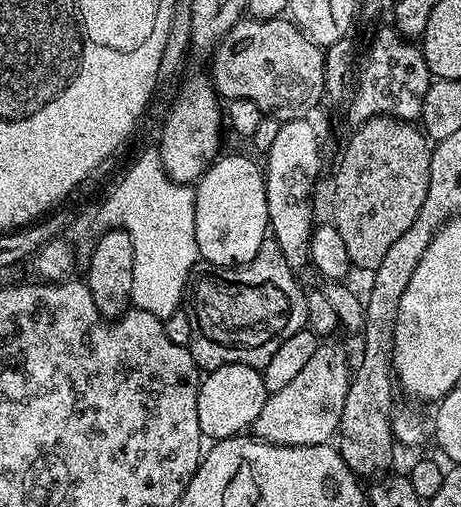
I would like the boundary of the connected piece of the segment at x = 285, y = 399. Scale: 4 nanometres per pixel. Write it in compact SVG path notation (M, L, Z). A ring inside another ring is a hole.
M329 341L317 347L305 368L281 392L268 394L265 408L261 408L261 416L257 416L253 427L259 441L278 446L322 446L336 437L353 370L347 367L346 352Z

